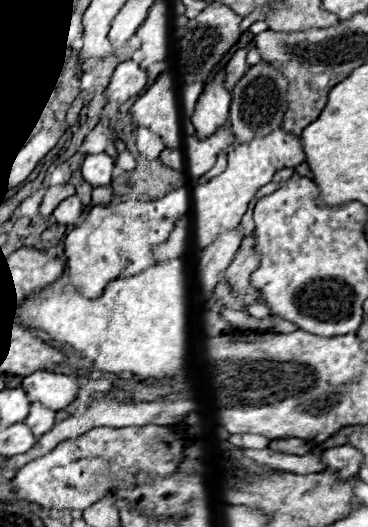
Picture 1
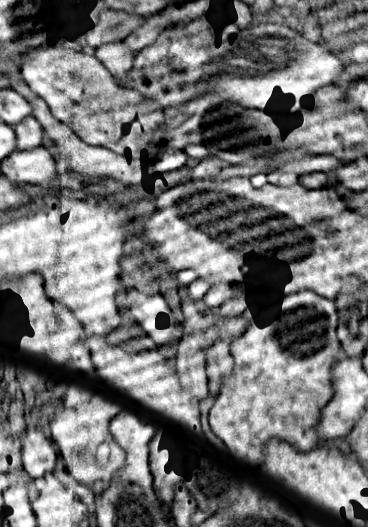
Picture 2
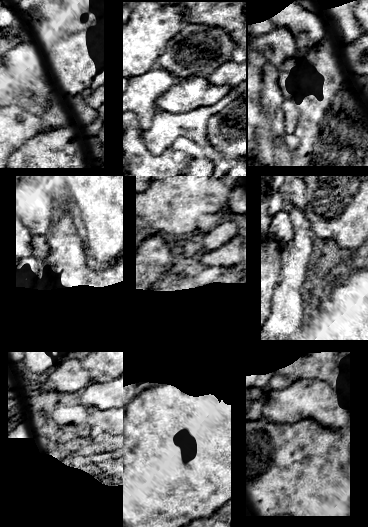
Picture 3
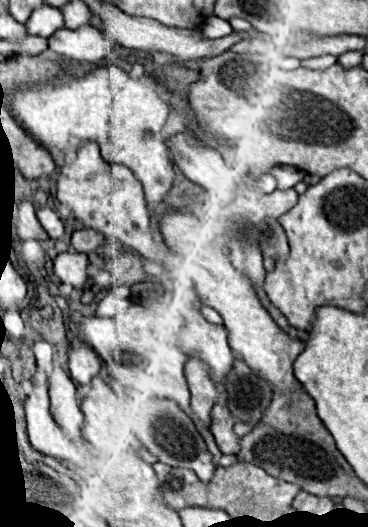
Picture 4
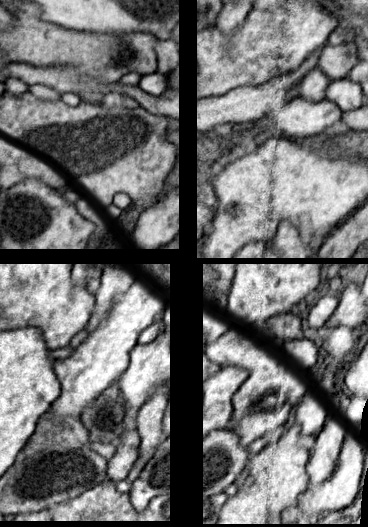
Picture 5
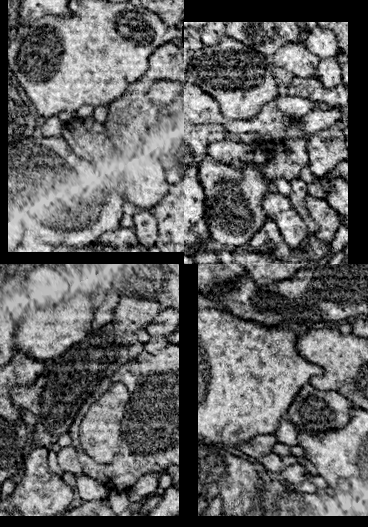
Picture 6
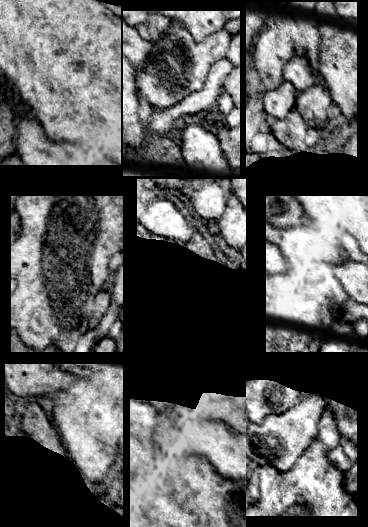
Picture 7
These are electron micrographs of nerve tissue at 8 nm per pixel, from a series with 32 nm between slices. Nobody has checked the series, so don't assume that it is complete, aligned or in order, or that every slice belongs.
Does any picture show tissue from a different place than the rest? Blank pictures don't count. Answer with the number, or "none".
6

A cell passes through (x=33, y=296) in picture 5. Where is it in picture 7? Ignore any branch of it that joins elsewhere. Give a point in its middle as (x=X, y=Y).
(x=192, y=505)

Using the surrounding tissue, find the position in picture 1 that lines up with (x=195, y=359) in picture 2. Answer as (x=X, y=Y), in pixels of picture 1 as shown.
(x=218, y=262)

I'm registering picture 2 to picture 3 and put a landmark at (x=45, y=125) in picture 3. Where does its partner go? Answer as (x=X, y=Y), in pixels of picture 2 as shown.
(x=95, y=345)

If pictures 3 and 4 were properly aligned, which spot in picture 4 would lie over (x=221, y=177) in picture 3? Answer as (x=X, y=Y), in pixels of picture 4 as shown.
(x=108, y=224)

